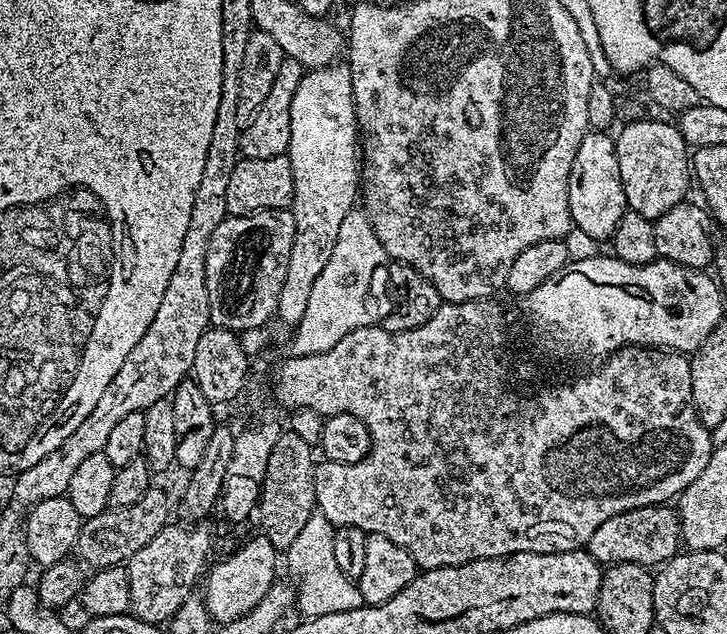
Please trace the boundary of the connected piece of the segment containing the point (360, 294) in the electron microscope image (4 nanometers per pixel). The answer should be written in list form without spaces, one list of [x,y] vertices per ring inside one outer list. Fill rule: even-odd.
[[[357,206],[346,214],[342,226],[338,229],[338,242],[334,246],[334,254],[330,254],[330,262],[318,274],[318,282],[314,282],[314,290],[310,293],[310,303],[306,305],[306,314],[302,314],[302,322],[294,326],[296,332],[292,336],[293,356],[309,356],[328,352],[346,334],[359,328],[369,327],[368,304],[364,299],[372,288],[372,279],[376,271],[386,264],[384,247],[378,242],[378,234],[374,234],[374,226],[370,226],[370,218],[363,207]]]

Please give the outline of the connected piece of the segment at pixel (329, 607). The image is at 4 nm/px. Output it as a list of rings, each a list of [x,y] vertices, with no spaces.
[[[313,514],[286,551],[288,564],[293,574],[300,579],[296,601],[305,617],[338,614],[342,610],[354,610],[364,604],[359,583],[344,574],[334,558],[335,534],[336,528],[324,515]]]

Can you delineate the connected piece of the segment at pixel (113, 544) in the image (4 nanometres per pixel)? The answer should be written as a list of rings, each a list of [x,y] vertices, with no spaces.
[[[159,486],[149,488],[142,498],[138,498],[138,502],[134,502],[134,506],[107,507],[102,514],[87,517],[81,523],[74,549],[75,559],[92,570],[123,565],[134,554],[138,554],[138,550],[142,550],[142,546],[146,546],[154,534],[161,532],[170,523],[171,516],[168,515],[171,512],[168,496]]]

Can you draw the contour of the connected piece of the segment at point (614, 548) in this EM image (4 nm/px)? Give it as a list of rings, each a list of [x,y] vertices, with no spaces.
[[[654,504],[651,508],[635,508],[614,518],[606,518],[594,534],[590,534],[586,551],[602,566],[634,562],[645,566],[659,566],[681,551],[680,517],[672,506]]]

